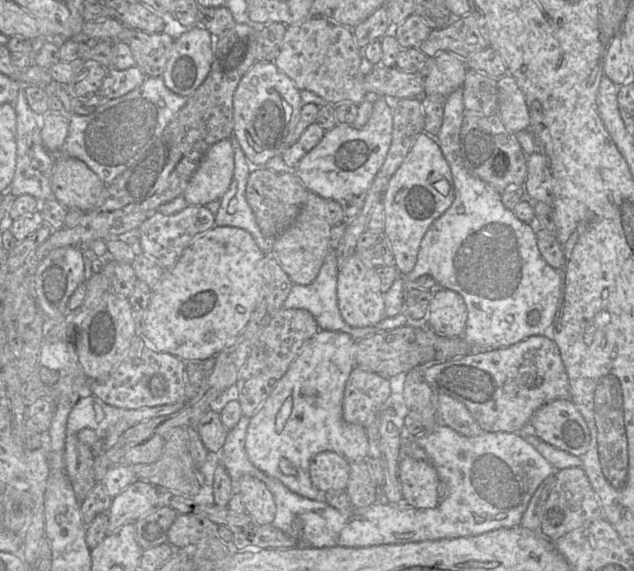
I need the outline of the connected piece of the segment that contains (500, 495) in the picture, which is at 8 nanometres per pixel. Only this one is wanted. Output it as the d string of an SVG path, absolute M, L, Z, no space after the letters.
M242 414L235 428L228 432L225 444L220 452L220 464L226 468L235 485L244 475L251 475L266 484L274 496L277 507L272 525L295 538L299 542L299 546L359 548L396 545L478 536L502 528L517 527L520 526L522 516L538 487L545 479L556 472L556 469L518 433L481 432L478 436L466 437L448 426L439 425L433 431L425 432L425 434L417 437L410 437L412 442L427 453L430 463L435 467L440 480L448 488L447 498L441 501L436 508L415 509L409 507L405 502L396 506L379 501L366 508L357 509L352 507L348 511L339 511L325 501L313 501L292 492L278 479L262 472L250 462L245 449L250 419Z

